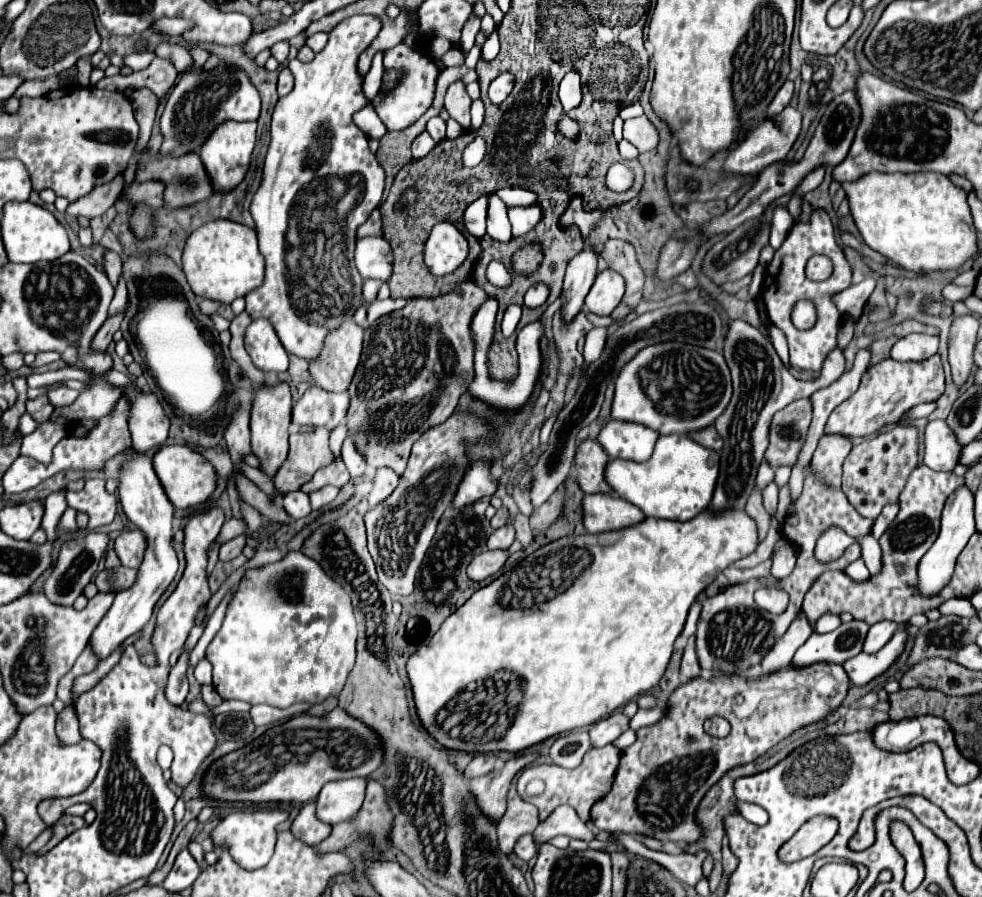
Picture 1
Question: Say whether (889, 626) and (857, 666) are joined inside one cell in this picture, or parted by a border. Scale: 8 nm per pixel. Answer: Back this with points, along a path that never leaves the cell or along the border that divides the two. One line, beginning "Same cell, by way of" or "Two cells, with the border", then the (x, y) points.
Two cells, with the border (863, 650), (866, 653), (871, 654), (878, 652), (895, 635), (895, 632), (898, 630), (899, 626)

